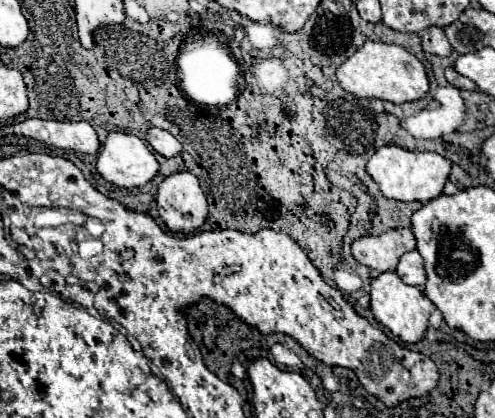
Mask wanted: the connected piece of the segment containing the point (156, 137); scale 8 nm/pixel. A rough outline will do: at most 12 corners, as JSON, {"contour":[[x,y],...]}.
{"contour":[[164,129],[146,131],[146,141],[162,157],[178,157],[180,141]]}

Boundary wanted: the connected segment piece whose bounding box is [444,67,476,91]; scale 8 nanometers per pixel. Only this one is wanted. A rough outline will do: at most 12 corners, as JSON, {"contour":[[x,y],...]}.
{"contour":[[448,67],[444,75],[456,89],[476,91],[476,83]]}

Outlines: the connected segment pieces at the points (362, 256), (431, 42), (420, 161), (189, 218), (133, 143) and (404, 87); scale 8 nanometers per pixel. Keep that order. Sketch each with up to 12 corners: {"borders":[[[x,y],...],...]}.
{"borders":[[[410,227],[352,243],[354,259],[376,271],[394,271],[416,249]],[[440,27],[420,33],[422,51],[438,57],[452,53]],[[380,147],[366,171],[384,197],[428,203],[450,161],[430,151]],[[188,171],[158,185],[156,209],[172,233],[196,231],[208,215]],[[108,133],[96,161],[116,187],[142,187],[158,161],[136,135]],[[366,41],[336,69],[344,91],[390,103],[428,93],[404,47]]]}

